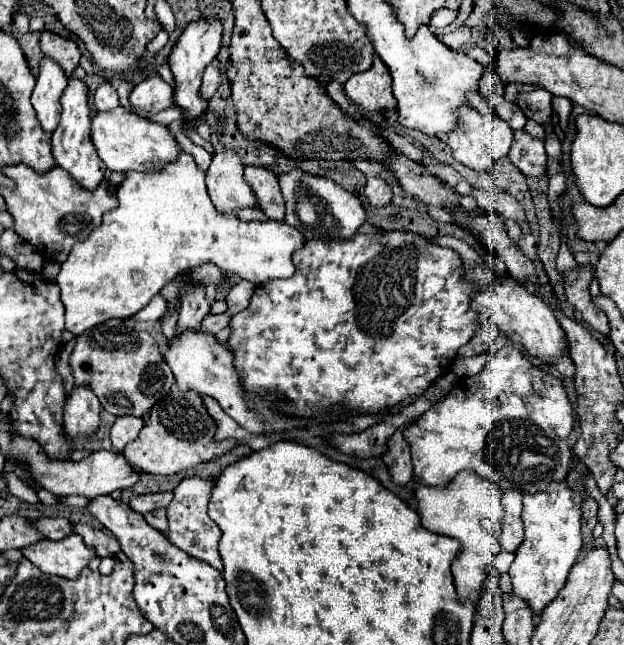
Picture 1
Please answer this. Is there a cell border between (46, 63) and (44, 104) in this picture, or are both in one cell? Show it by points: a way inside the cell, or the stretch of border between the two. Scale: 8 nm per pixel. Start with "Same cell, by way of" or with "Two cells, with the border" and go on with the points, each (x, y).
Same cell, by way of (56, 89)

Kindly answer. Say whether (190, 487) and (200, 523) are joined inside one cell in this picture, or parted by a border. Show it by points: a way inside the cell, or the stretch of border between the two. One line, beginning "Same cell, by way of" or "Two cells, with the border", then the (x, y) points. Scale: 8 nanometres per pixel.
Same cell, by way of (193, 516)

